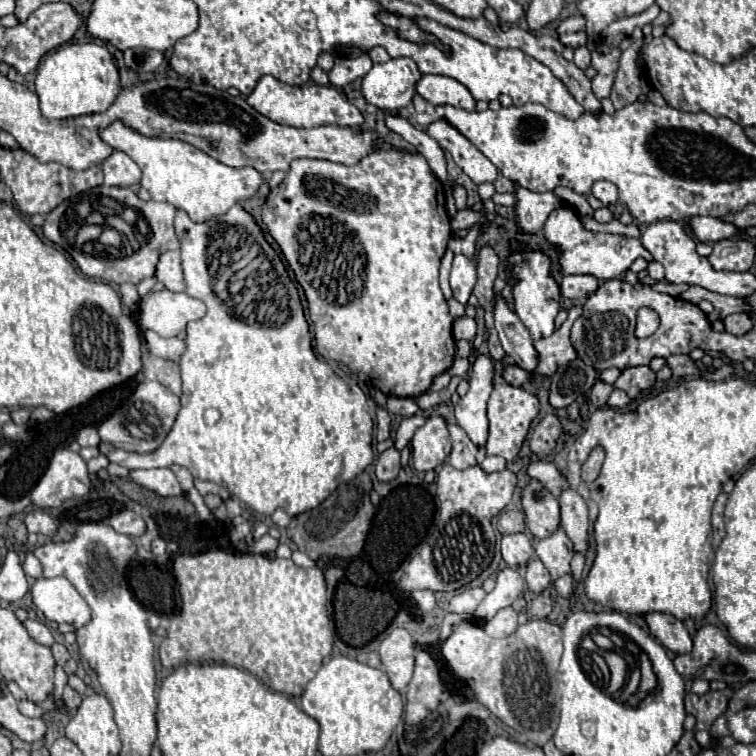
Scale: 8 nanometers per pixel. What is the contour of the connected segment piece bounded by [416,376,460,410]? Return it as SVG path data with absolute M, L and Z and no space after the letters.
M454 376L452 378L452 382L450 382L450 386L448 388L444 388L442 392L434 392L434 390L426 390L416 402L418 402L418 406L422 408L422 410L428 410L428 408L434 408L434 406L438 406L440 402L446 402L446 400L450 400L450 396L454 394L454 390L456 390L456 384L460 382L460 378L458 376Z

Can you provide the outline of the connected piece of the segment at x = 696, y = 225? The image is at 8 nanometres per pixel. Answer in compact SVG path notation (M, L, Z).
M696 216L690 220L690 226L700 242L720 242L720 240L732 238L736 232L740 232L734 224L728 224L720 218L712 218L712 216Z

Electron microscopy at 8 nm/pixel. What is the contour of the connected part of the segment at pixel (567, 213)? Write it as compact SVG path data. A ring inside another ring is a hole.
M558 206L554 212L550 212L544 224L544 238L550 246L554 246L560 252L558 262L560 262L560 272L564 276L592 274L598 280L610 280L622 276L638 256L646 256L646 260L652 262L652 254L640 244L640 240L626 238L620 234L600 234L586 230L582 226L578 212L572 206Z

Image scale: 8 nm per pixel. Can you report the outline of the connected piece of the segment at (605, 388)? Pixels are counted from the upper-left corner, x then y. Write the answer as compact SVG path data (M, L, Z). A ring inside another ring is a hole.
M598 380L598 382L594 384L592 392L590 392L590 400L592 400L592 404L594 404L596 408L606 406L610 392L612 392L612 386L610 386L610 384L604 384L604 382L600 382L600 380Z

